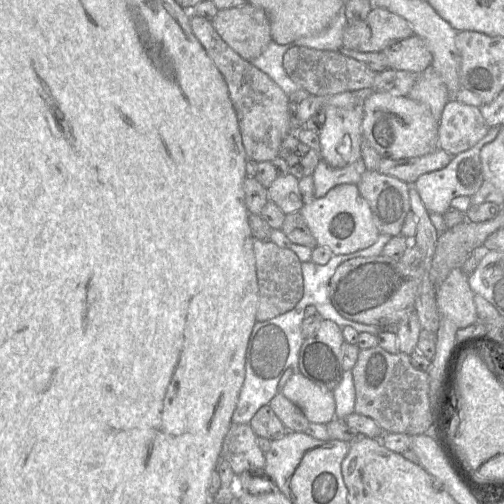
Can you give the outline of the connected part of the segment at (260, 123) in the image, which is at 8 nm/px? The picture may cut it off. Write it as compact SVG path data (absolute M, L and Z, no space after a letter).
M194 16L190 18L190 26L228 87L246 157L257 163L272 161L278 156L284 138L294 132L288 115L289 96L267 74L234 52L218 35L211 22Z

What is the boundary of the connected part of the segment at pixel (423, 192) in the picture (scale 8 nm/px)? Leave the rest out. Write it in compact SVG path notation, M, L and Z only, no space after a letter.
M499 126L489 128L488 133L482 139L470 149L453 156L447 166L417 178L413 185L428 212L443 215L450 208L450 203L454 198L459 196L471 197L480 189L484 182L480 151L496 138L499 130Z

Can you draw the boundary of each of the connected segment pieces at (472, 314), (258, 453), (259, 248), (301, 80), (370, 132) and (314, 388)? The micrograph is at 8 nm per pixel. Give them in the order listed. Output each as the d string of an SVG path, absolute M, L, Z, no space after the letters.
M462 268L451 270L436 290L436 304L440 316L453 321L458 329L479 321L473 298L468 275Z
M232 424L227 433L221 457L231 466L233 472L238 476L246 471L261 470L265 467L265 453L261 451L257 443L257 435L249 424Z
M253 240L258 281L258 307L256 321L262 322L292 310L304 293L302 262L289 248L279 247L267 240Z
M300 46L292 47L284 54L283 68L290 79L301 89L317 96L372 88L377 74L364 63L347 57L339 51L317 50Z
M373 91L362 103L362 135L381 157L394 160L426 155L438 149L439 121L423 103L409 96Z
M293 373L281 393L301 409L310 423L326 425L335 418L333 391L322 388L301 373Z

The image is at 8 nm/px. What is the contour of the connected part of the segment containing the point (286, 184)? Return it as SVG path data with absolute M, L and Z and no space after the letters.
M292 174L277 176L267 188L268 198L284 214L300 211L305 200L299 190L298 181Z

